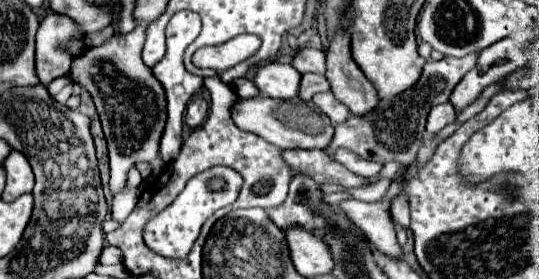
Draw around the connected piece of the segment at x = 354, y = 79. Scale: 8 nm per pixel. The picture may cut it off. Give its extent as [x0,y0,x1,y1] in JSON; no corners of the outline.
[326,30,380,116]

